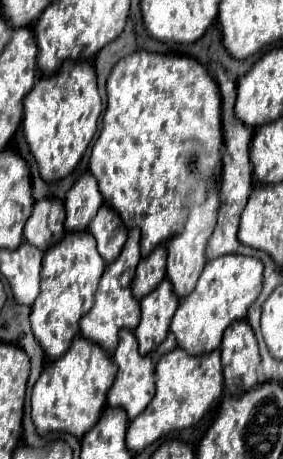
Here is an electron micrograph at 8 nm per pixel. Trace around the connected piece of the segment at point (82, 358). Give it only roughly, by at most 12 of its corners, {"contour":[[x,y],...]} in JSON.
{"contour":[[77,336],[33,388],[37,434],[87,434],[117,368]]}

